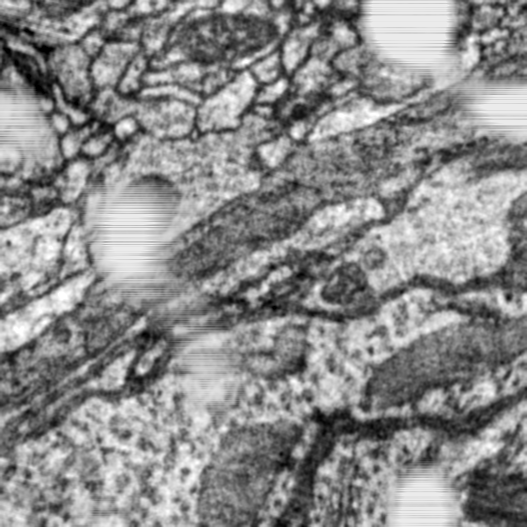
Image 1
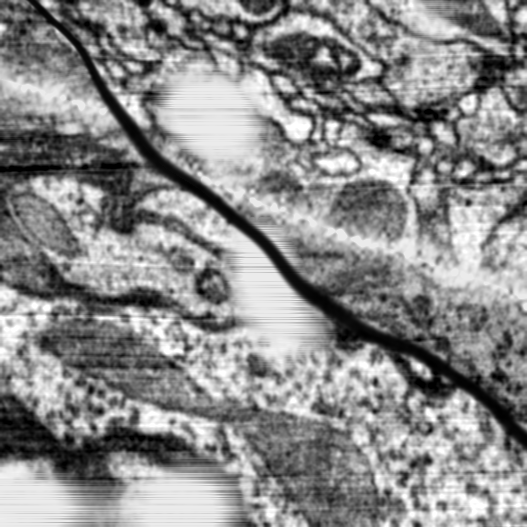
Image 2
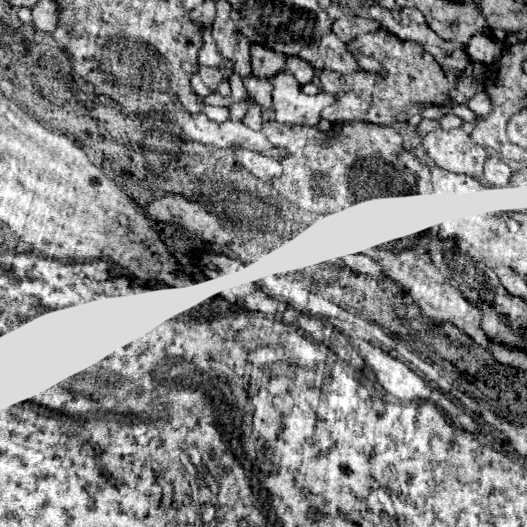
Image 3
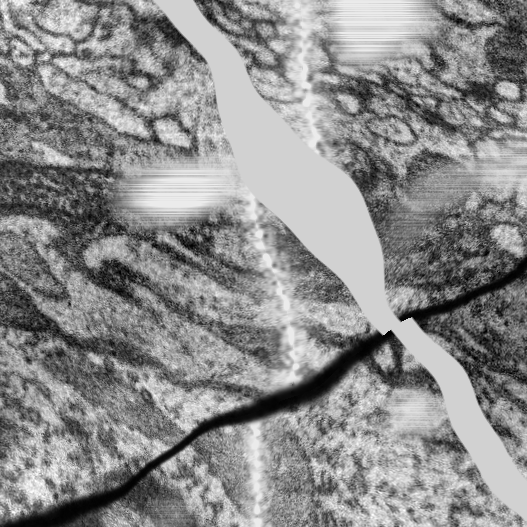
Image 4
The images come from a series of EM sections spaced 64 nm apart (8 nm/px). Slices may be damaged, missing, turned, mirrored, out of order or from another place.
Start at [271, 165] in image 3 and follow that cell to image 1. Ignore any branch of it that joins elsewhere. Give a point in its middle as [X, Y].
[274, 152]

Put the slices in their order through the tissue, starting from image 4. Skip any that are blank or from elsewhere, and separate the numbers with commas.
4, 2, 1, 3

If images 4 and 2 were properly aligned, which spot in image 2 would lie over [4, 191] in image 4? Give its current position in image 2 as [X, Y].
[32, 155]

